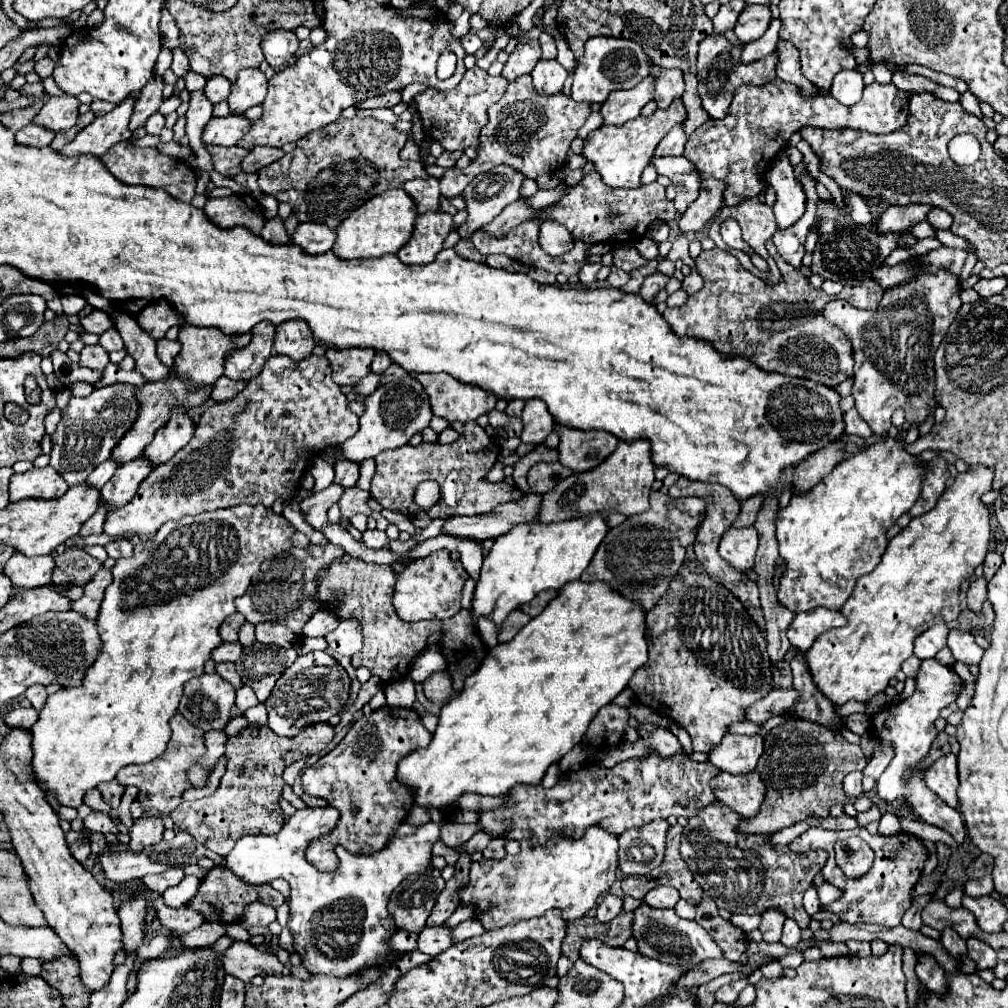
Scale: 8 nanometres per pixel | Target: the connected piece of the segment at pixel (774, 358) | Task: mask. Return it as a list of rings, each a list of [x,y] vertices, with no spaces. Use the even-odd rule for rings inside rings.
[[[771,238],[765,242],[765,247],[776,258],[782,274],[777,285],[769,285],[749,273],[729,251],[719,247],[701,251],[695,265],[705,279],[703,289],[693,293],[681,307],[667,307],[663,313],[665,321],[675,335],[707,341],[721,355],[739,355],[763,371],[775,371],[789,377],[811,379],[825,387],[837,387],[845,379],[853,377],[853,351],[851,339],[841,335],[839,327],[823,319],[825,303],[843,299],[857,309],[877,309],[883,289],[869,279],[855,287],[843,287],[839,295],[825,295],[821,289],[815,289],[799,269],[791,267],[779,255]],[[785,311],[789,311],[789,319],[781,317]]]

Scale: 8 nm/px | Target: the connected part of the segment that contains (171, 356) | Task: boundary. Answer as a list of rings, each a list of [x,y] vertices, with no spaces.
[[[159,339],[157,341],[157,357],[167,365],[169,369],[175,365],[175,357],[181,351],[179,341],[169,341],[169,339]]]

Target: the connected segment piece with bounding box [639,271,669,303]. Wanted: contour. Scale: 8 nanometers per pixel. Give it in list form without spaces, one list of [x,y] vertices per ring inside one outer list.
[[[655,271],[653,275],[645,277],[645,281],[643,281],[643,285],[641,285],[639,295],[641,295],[647,303],[653,303],[653,297],[655,297],[661,289],[665,289],[667,281],[669,281],[669,277],[667,277],[667,275],[663,275],[663,273]]]

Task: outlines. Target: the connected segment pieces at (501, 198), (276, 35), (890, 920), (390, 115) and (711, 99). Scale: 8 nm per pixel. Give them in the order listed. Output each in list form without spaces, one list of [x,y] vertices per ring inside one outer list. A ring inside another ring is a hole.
[[[507,165],[491,169],[487,175],[479,175],[475,185],[467,185],[463,199],[467,203],[467,219],[457,227],[463,239],[469,239],[475,231],[491,223],[511,201],[519,199],[523,175]]]
[[[269,31],[261,41],[263,55],[275,71],[279,71],[283,65],[289,63],[297,47],[299,47],[299,39],[295,37],[293,31]]]
[[[858,826],[855,829],[843,831],[825,831],[819,827],[811,827],[803,835],[799,835],[789,847],[796,853],[802,850],[825,849],[829,853],[827,865],[823,867],[823,877],[833,887],[841,889],[841,897],[837,899],[837,905],[833,907],[841,921],[847,923],[877,923],[883,927],[897,927],[901,925],[903,913],[911,907],[911,891],[915,883],[921,877],[923,865],[927,861],[927,849],[921,843],[901,843],[901,841],[876,841],[879,835],[872,836],[868,831]],[[849,835],[863,836],[869,847],[875,851],[875,863],[873,867],[859,879],[849,879],[839,865],[835,863],[833,845],[837,839],[847,839]]]
[[[375,109],[375,111],[359,111],[357,113],[359,117],[377,117],[381,121],[387,121],[387,123],[397,123],[399,121],[399,115],[395,115],[391,109]]]
[[[709,35],[703,43],[699,43],[699,59],[697,59],[697,79],[699,79],[699,95],[703,101],[703,109],[709,113],[711,119],[723,119],[731,105],[733,91],[743,83],[763,85],[775,79],[775,53],[765,57],[763,61],[755,61],[751,65],[739,65],[741,47],[733,47],[725,37]]]

